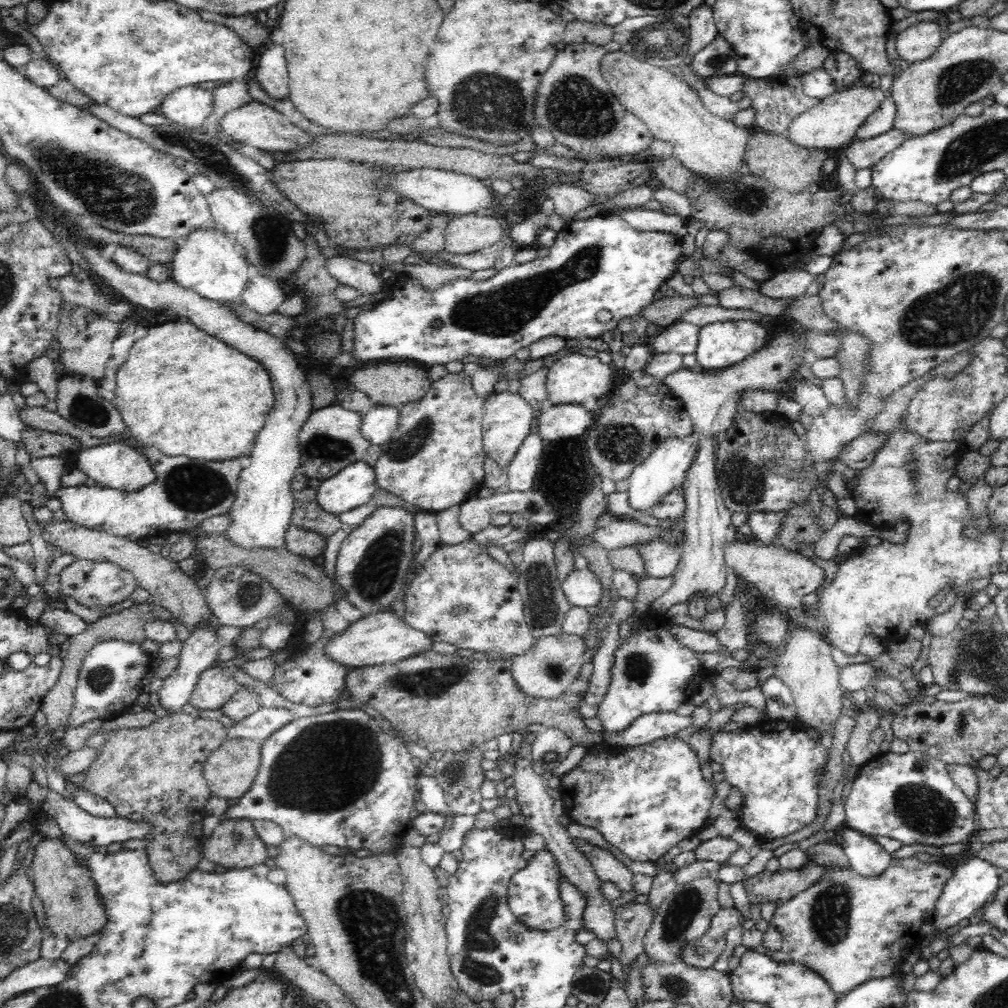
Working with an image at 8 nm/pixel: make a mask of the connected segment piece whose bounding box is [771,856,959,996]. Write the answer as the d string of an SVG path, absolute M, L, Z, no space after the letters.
M916 857L892 859L890 866L879 874L878 876L860 876L854 869L848 867L840 867L838 865L827 864L825 866L825 872L810 888L806 888L802 892L799 892L794 898L787 900L784 904L781 904L775 910L771 924L779 930L782 936L782 951L786 953L790 960L794 960L796 963L804 964L807 968L816 972L822 979L832 987L832 991L838 996L842 996L854 990L857 986L865 984L873 979L887 979L890 976L899 972L901 964L904 960L905 951L910 951L917 946L924 946L924 937L920 933L920 926L926 922L930 922L933 918L934 909L938 898L942 894L943 888L946 886L946 882L952 878L958 862L950 862L950 864L928 864L928 862L920 862Z

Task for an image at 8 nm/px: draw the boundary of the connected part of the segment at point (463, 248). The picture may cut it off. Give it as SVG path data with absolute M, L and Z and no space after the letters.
M492 214L451 216L444 231L444 248L455 256L474 254L496 244L505 232Z

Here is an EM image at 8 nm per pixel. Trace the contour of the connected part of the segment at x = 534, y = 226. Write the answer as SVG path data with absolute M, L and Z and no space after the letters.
M540 212L512 225L508 232L511 240L520 248L531 248L538 246L539 233L542 229L551 228L559 232L564 224L566 220L560 218L555 212L548 216Z

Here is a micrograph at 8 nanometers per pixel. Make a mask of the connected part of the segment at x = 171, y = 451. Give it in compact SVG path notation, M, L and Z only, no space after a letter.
M189 320L166 322L166 324L156 324L154 328L152 326L148 326L148 328L150 328L148 334L130 348L126 362L120 366L120 370L116 374L114 405L120 411L122 420L127 430L130 430L131 436L148 446L158 448L160 452L164 452L163 455L165 456L188 456L188 458L204 458L204 460L216 461L240 457L248 458L248 454L254 446L254 438L256 438L258 430L264 426L275 402L272 379L270 379L269 371L265 365L246 353L238 352L237 349L230 347L218 337L210 336L209 333L205 333Z

